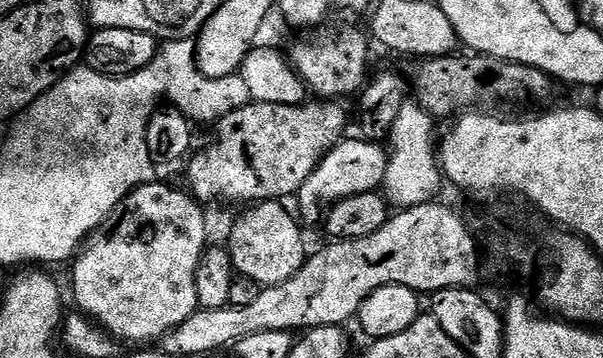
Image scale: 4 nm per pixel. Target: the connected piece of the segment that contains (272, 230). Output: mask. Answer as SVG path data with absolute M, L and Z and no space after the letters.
M260 201L249 206L245 210L248 212L233 225L226 240L237 276L254 281L260 284L261 288L290 281L290 277L294 277L294 273L302 269L306 260L305 228L298 222L297 216L292 216L284 207L287 206L280 201Z

